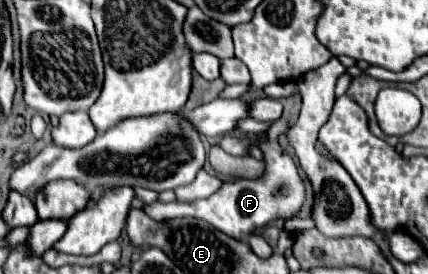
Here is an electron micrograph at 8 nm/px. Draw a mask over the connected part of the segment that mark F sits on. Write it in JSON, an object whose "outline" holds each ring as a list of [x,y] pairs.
{"outline":[[[282,119],[275,121],[268,132],[268,142],[260,144],[264,152],[264,162],[266,162],[266,176],[254,178],[254,180],[236,180],[236,182],[224,182],[218,192],[204,200],[196,202],[154,202],[146,204],[144,212],[154,218],[154,220],[170,220],[170,218],[200,218],[206,220],[208,224],[214,224],[214,228],[226,232],[228,236],[234,236],[236,240],[246,240],[254,230],[264,228],[270,220],[274,218],[290,218],[294,216],[300,206],[304,204],[304,184],[298,176],[298,170],[292,162],[292,158],[278,146],[278,137],[286,130],[286,122]]]}

